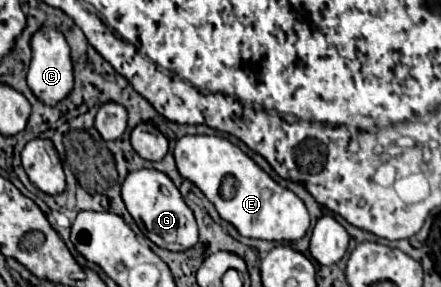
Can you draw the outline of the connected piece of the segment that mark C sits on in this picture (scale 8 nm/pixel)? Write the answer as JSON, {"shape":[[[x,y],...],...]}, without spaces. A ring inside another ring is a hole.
{"shape":[[[44,25],[32,37],[32,63],[28,69],[28,87],[44,105],[58,105],[58,101],[64,101],[74,89],[74,69],[72,69],[70,47],[62,37],[62,33],[56,31],[54,27]]]}

